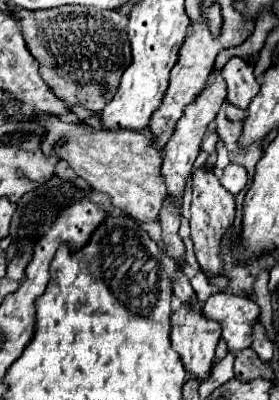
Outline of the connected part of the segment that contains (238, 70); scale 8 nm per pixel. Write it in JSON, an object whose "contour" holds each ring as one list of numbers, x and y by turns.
{"contour":[[232,57,222,69,222,77,228,85,228,101,240,109,248,109,250,99,260,91,260,83,254,77,254,65,242,57]]}

